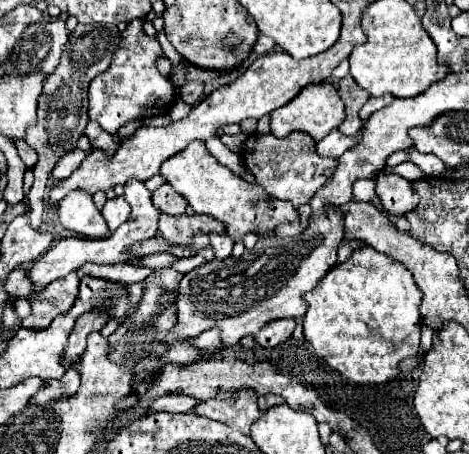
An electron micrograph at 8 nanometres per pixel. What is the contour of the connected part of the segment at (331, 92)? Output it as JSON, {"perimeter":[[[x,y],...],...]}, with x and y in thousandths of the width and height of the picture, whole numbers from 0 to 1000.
{"perimeter":[[[701,183],[659,187],[659,192],[642,196],[642,205],[633,214],[625,214],[625,222],[616,222],[612,231],[603,231],[578,249],[578,293],[586,302],[608,302],[620,289],[650,289],[672,311],[684,311],[684,302],[693,302],[706,284],[719,284],[727,275],[727,267],[736,262],[731,249],[736,249],[731,222],[723,218],[719,196],[710,187],[701,187]]]}

